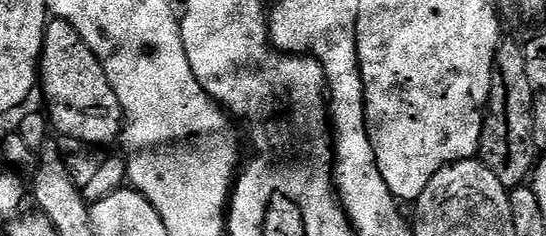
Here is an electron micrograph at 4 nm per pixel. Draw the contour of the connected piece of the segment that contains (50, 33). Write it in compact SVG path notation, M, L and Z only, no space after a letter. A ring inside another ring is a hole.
M52 18L43 34L43 53L37 68L41 91L47 98L46 114L49 123L63 135L76 139L79 145L111 143L120 138L123 130L123 110L117 93L105 77L99 58L85 45L85 41L63 19Z

